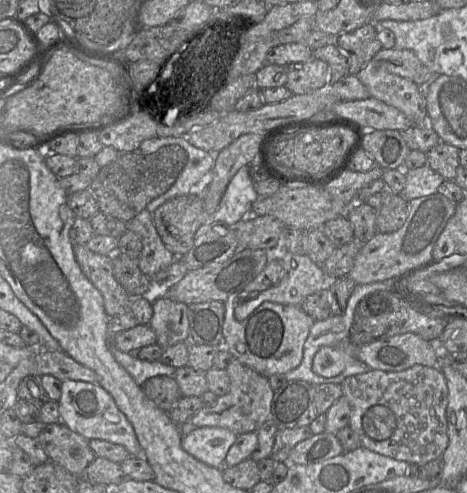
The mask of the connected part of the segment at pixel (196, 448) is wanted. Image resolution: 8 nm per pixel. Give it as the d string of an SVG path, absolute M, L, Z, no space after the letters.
M197 427L182 436L181 446L197 460L214 468L225 466L225 457L237 435L221 427Z

